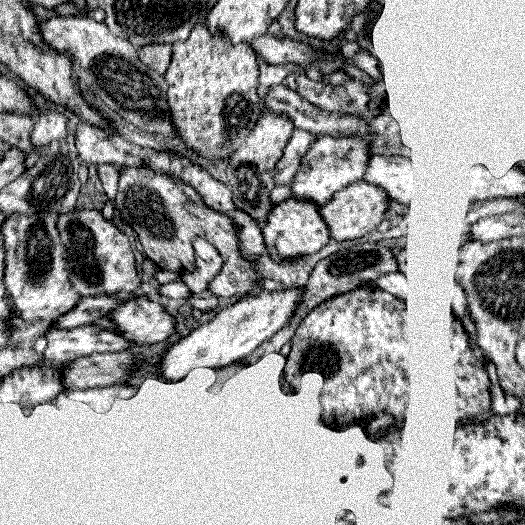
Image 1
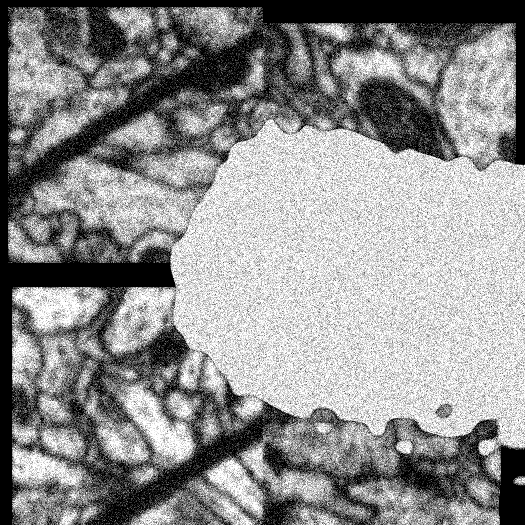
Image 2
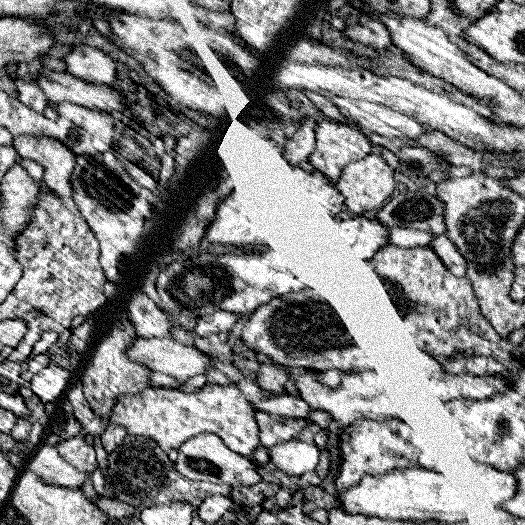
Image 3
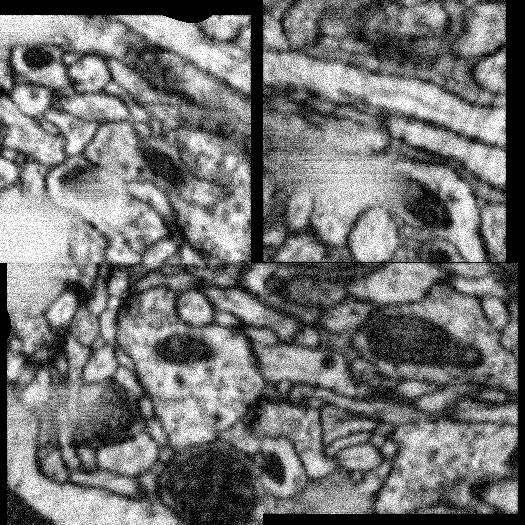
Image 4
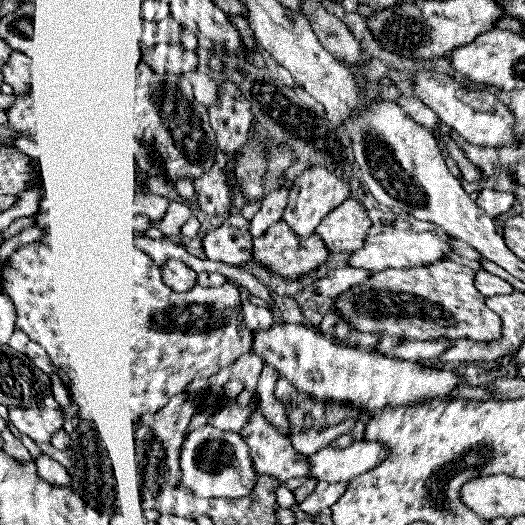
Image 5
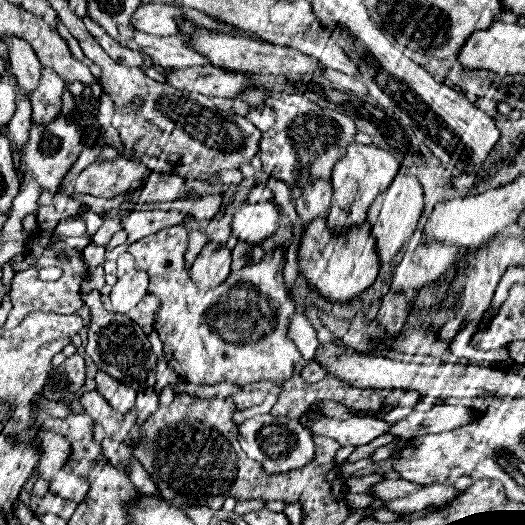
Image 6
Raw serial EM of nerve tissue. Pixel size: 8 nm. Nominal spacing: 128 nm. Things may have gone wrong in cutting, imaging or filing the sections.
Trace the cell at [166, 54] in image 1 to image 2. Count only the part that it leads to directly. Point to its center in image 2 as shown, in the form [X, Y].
[425, 66]

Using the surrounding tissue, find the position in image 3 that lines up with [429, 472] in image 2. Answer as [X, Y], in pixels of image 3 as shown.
[521, 348]

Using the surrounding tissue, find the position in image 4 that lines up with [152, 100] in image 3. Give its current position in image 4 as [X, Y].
[127, 105]

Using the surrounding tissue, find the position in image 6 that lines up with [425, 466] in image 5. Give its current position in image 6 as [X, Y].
[490, 431]

